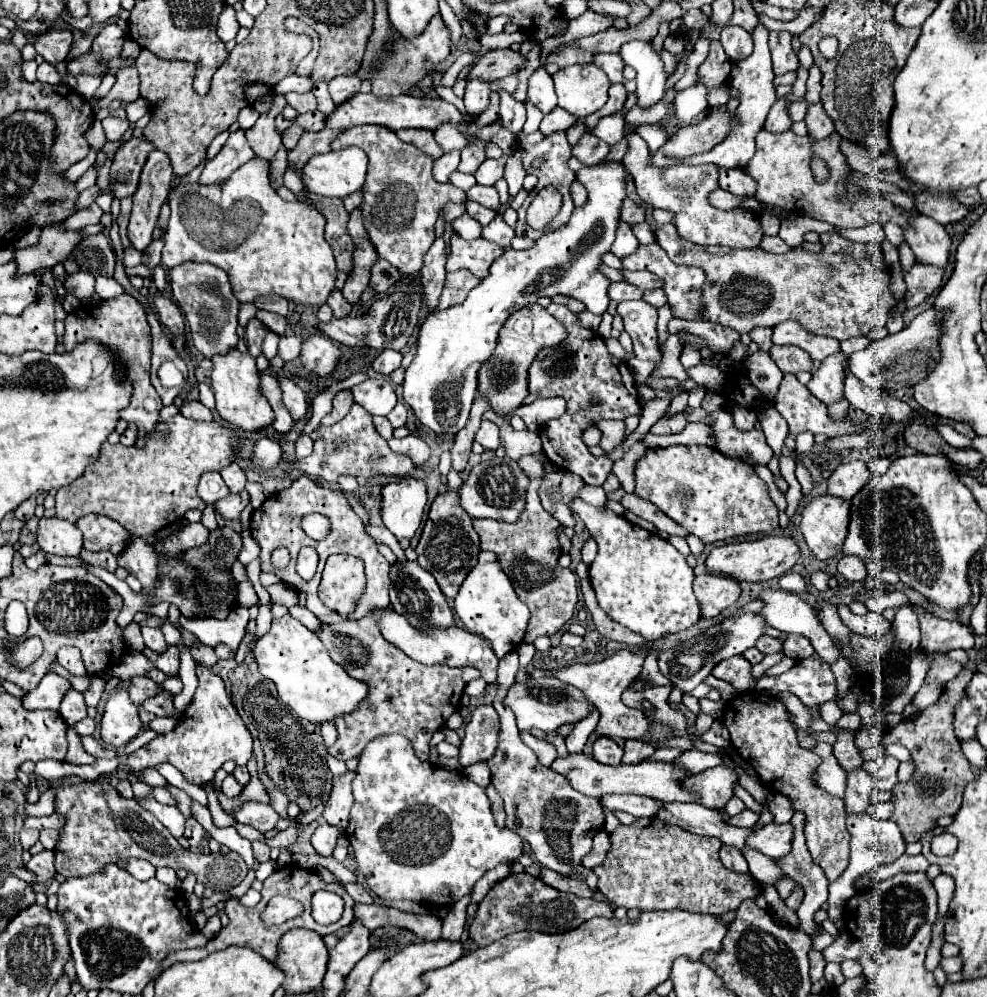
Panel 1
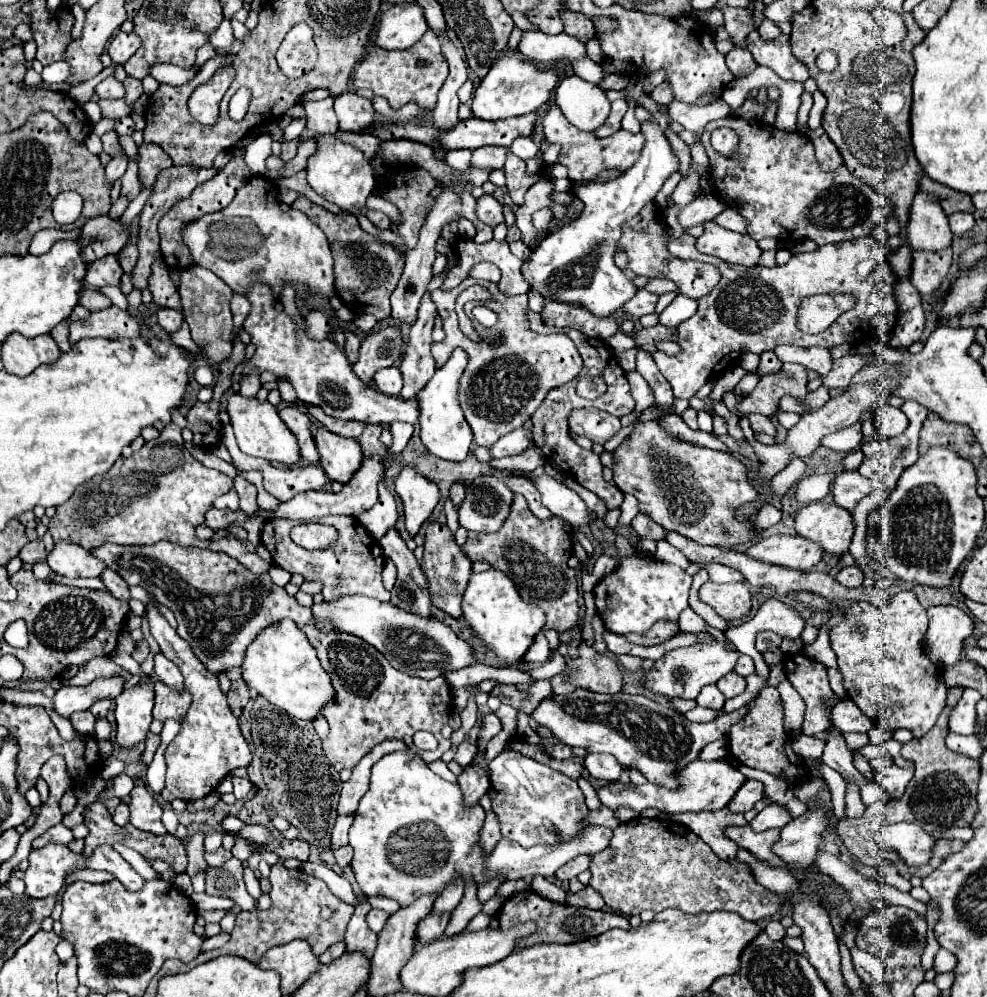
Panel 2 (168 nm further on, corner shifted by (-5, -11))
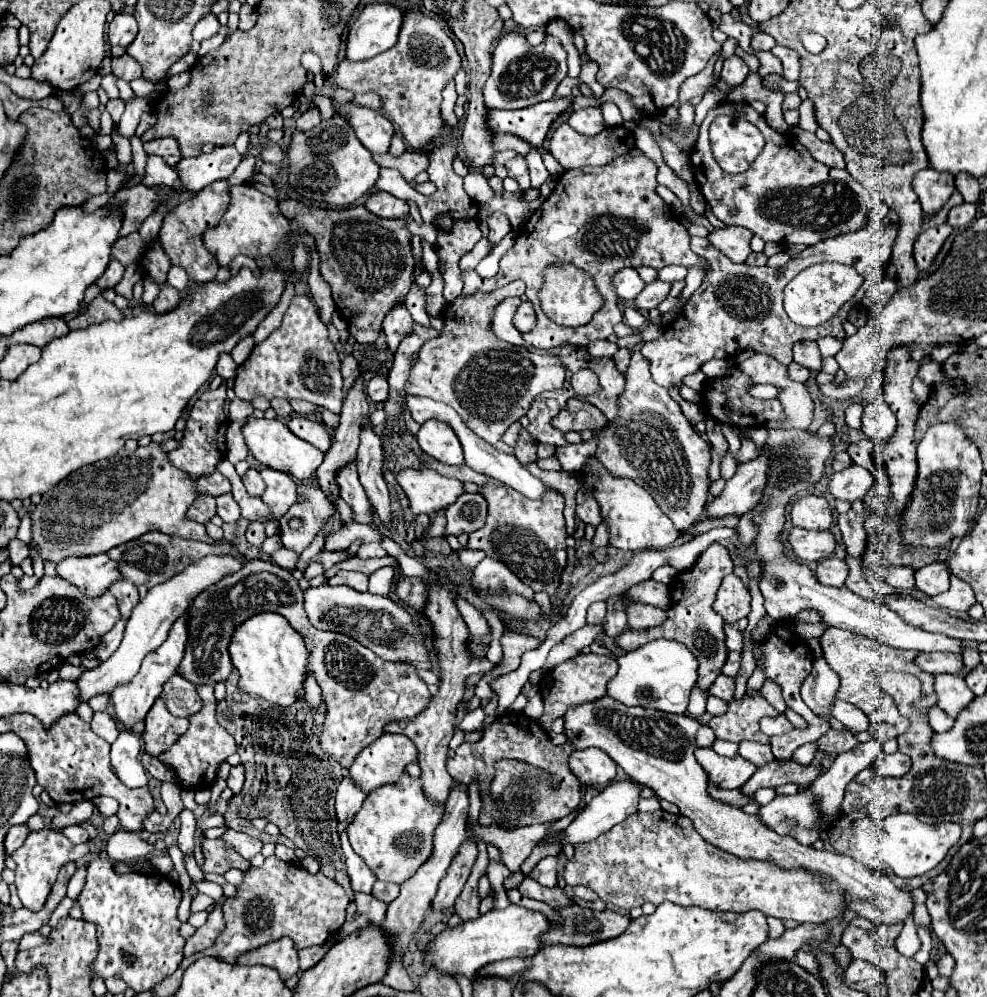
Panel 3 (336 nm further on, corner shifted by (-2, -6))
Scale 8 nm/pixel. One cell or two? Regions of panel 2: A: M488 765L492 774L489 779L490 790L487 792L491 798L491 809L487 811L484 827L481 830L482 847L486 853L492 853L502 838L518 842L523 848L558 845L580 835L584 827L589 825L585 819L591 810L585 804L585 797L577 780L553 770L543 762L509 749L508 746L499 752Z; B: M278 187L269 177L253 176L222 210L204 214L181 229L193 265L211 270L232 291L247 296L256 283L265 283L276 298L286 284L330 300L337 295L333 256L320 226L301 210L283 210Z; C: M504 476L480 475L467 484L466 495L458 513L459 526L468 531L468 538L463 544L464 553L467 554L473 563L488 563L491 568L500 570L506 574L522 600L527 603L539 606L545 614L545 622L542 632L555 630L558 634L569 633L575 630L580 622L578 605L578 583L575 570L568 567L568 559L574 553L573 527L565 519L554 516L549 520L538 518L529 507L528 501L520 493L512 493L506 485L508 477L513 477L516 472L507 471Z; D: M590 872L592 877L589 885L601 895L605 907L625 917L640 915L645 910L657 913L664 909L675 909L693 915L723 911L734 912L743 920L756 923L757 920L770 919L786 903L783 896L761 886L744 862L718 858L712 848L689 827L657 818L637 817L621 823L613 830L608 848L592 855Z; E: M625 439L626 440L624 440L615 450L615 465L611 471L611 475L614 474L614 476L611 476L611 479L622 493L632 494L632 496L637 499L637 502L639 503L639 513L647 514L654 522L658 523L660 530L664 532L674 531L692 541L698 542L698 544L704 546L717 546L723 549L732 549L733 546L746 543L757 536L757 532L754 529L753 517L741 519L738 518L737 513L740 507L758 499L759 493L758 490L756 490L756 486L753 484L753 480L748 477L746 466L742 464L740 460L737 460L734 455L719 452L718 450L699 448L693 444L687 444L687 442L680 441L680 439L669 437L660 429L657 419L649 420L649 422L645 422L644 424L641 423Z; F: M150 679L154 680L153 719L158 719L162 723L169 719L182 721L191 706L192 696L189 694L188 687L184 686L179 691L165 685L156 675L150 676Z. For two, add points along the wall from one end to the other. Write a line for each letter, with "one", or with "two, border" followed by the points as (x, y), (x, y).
A: two, border (491, 808), (499, 821), (500, 833), (503, 837)
B: one
C: two, border (515, 493), (509, 507), (509, 513), (497, 530), (492, 532), (468, 531)
D: one
E: one
F: one

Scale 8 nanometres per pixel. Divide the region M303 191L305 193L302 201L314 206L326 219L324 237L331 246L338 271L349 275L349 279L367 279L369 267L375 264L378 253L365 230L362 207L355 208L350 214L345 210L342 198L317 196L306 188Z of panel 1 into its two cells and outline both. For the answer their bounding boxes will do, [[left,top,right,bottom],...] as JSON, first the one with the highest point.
[[302,189,354,275],[348,207,378,279]]

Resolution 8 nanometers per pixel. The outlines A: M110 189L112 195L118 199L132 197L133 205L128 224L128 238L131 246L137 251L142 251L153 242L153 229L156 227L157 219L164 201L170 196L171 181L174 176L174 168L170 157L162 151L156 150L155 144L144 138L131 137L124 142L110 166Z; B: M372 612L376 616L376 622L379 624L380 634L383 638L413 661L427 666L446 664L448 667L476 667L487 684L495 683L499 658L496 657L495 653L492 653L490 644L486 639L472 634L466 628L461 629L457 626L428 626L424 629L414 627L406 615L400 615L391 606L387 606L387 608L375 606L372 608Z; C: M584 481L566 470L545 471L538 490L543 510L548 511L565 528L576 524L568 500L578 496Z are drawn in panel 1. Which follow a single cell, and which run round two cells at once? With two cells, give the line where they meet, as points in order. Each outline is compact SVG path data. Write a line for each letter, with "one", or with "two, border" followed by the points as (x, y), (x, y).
A: two, border (155, 150), (148, 155), (144, 162), (138, 185), (132, 196)
B: one
C: one

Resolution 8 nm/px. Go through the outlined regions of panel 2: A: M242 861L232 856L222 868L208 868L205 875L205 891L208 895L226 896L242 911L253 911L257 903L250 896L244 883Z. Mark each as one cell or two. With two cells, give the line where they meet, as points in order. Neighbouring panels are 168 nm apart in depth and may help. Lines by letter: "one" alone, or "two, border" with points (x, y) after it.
A: one

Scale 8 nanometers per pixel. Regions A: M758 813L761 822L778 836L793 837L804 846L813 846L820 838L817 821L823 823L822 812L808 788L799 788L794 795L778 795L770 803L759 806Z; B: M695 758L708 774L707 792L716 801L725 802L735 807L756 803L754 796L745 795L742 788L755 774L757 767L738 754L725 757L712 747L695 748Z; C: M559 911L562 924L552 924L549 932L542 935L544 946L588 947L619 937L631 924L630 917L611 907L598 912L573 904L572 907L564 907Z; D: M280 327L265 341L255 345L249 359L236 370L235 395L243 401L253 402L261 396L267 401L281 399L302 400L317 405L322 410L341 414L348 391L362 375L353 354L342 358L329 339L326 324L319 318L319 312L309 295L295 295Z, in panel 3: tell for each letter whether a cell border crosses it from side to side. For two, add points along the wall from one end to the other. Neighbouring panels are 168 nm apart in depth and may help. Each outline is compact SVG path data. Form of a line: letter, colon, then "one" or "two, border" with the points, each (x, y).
A: one
B: two, border (708, 780), (721, 788), (741, 788)
C: one
D: two, border (341, 359), (340, 374), (343, 399)

